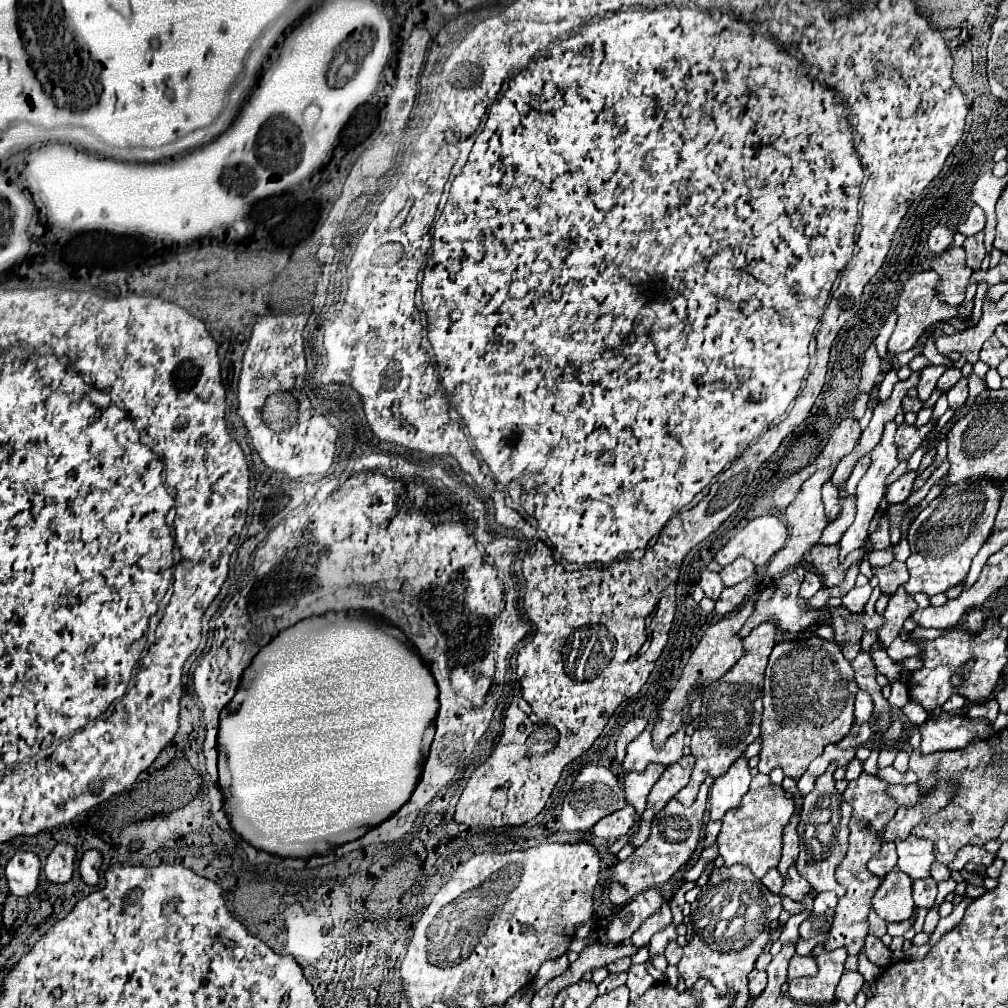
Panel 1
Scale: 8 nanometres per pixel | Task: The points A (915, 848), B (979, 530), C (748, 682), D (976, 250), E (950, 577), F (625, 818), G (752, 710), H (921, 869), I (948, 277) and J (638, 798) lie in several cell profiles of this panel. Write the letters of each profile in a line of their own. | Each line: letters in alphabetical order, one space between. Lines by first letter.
A H
B E
C G
D
F
I
J

